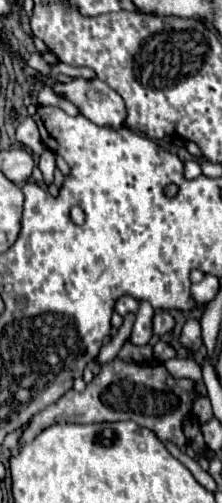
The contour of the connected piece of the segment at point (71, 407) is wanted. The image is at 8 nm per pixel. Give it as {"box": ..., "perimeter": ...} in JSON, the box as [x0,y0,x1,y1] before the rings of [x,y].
{"box":[20,358,196,452],"perimeter":[[[114,358],[112,362],[106,362],[98,376],[86,386],[84,392],[68,390],[58,402],[50,404],[48,408],[40,410],[28,430],[22,434],[20,444],[30,442],[36,438],[36,434],[54,422],[116,422],[116,420],[132,420],[144,428],[150,428],[156,432],[156,436],[162,442],[176,444],[182,452],[186,452],[188,440],[184,440],[182,434],[182,420],[192,412],[192,404],[196,398],[196,382],[188,378],[174,378],[168,374],[164,364],[136,364],[136,362],[124,362],[120,358]]]}

